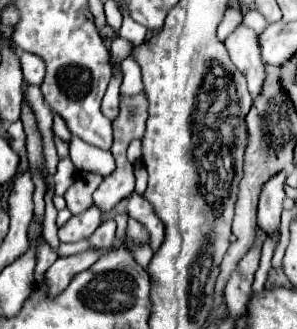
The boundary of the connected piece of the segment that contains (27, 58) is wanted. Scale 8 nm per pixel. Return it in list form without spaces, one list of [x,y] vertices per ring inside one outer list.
[[[21,53],[21,65],[23,65],[23,79],[31,85],[41,85],[45,77],[45,63],[31,53]]]

